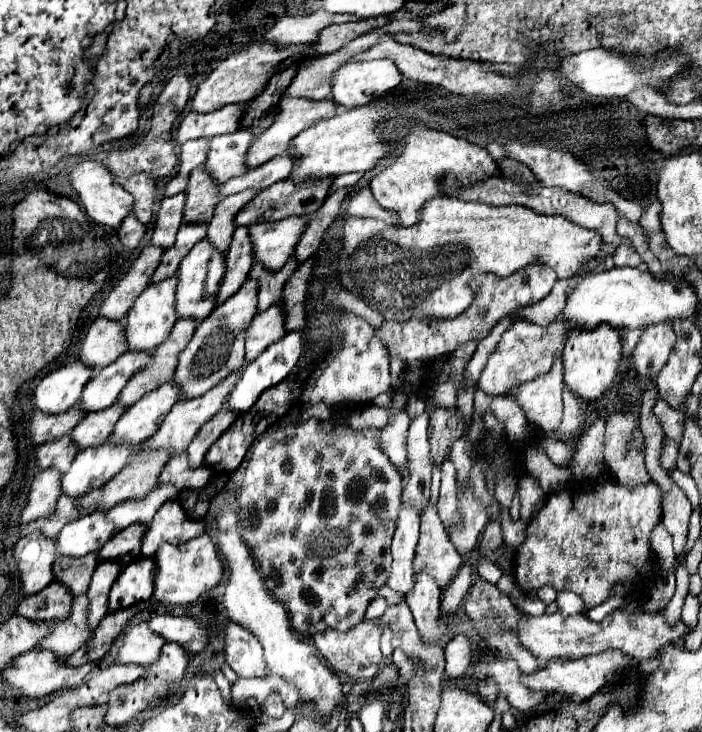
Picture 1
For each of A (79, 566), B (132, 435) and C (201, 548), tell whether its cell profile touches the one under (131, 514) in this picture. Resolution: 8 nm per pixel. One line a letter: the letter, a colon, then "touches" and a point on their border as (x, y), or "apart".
A: apart
B: apart
C: apart

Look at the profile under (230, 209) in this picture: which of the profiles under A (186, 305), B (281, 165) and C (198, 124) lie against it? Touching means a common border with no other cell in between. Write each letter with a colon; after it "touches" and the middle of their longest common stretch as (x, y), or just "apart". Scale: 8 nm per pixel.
A: touches (215, 245)
B: touches (241, 191)
C: apart

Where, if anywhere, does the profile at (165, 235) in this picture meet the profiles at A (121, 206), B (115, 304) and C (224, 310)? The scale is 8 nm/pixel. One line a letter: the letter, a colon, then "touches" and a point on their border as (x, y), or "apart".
A: apart
B: touches (157, 245)
C: apart

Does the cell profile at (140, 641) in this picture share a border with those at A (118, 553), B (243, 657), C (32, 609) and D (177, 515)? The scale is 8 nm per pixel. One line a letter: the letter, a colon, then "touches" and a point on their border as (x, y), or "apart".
A: apart
B: apart
C: apart
D: apart

